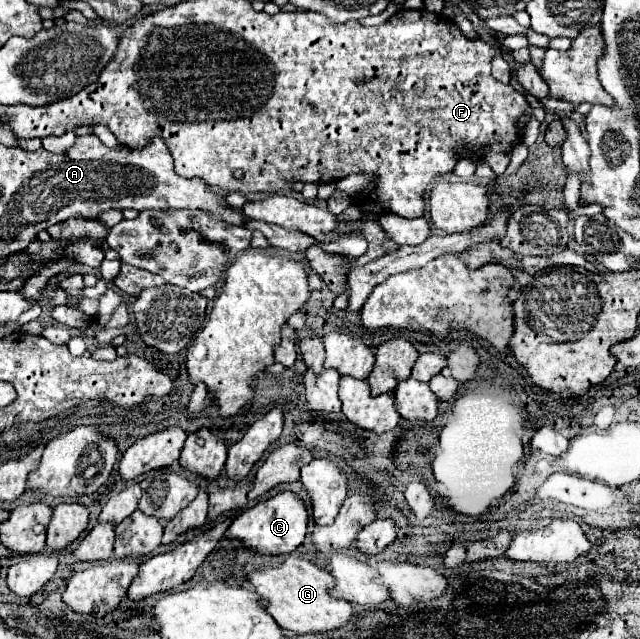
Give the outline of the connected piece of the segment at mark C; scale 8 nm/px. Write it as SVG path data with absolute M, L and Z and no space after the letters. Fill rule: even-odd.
M281 492L265 502L259 502L251 510L243 512L239 518L235 518L225 534L229 540L239 540L245 550L261 554L261 556L279 556L289 554L297 546L303 544L305 532L307 532L307 510L305 504L293 494L293 492Z

